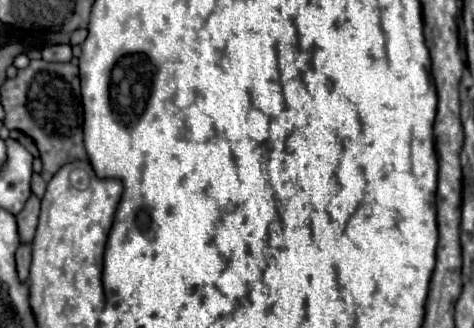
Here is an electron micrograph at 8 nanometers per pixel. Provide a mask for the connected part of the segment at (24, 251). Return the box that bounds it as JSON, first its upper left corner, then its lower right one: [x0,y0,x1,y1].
[16,244,32,282]

